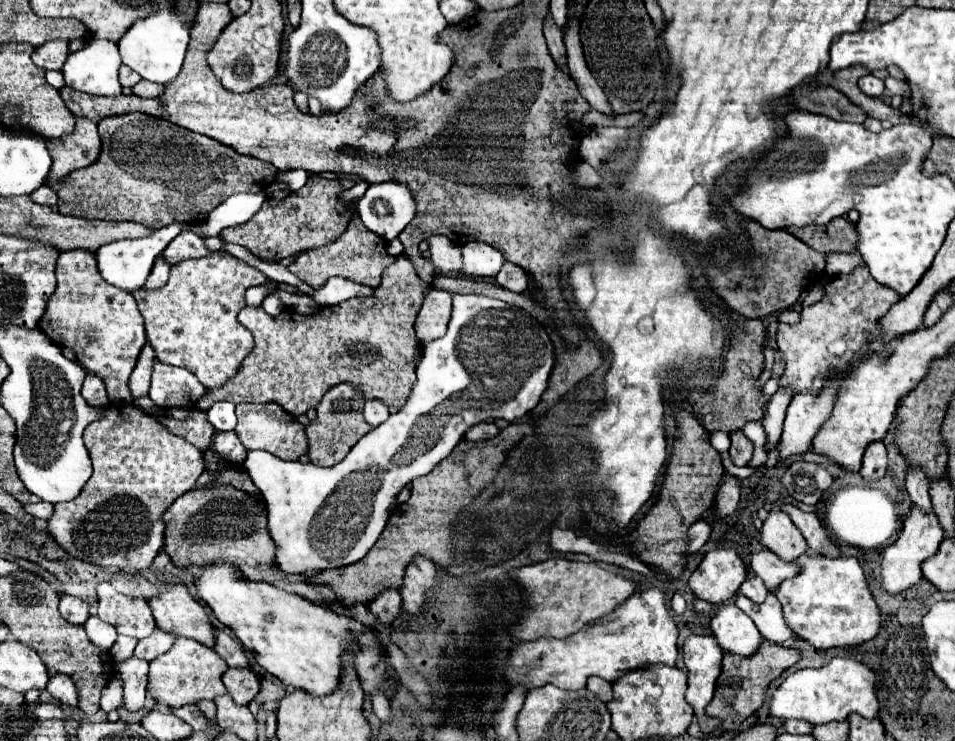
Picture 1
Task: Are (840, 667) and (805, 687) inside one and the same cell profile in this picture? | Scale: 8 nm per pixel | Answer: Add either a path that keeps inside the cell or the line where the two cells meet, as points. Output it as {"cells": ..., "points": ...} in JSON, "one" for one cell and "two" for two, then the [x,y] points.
{"cells":"one","points":[[824,679]]}

